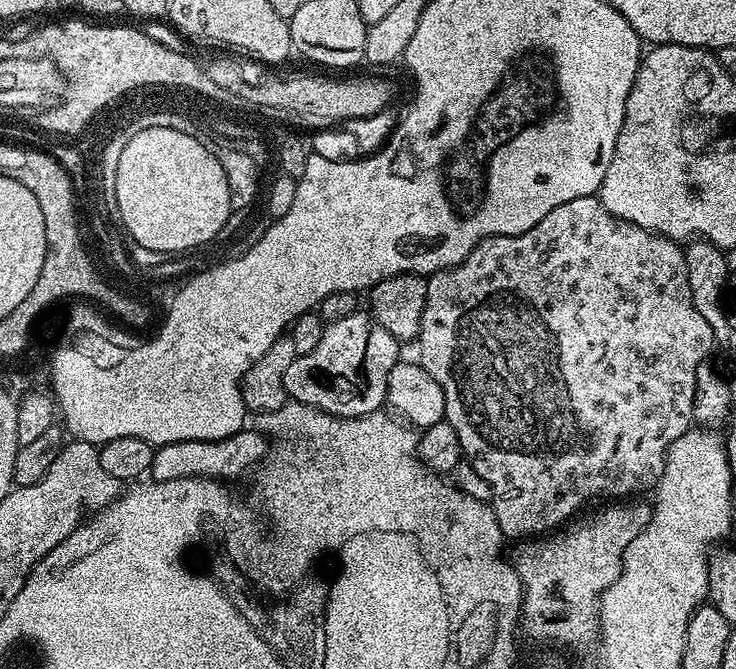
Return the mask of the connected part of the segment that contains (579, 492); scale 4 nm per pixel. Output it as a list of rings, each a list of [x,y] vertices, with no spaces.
[[[599,195],[574,198],[571,202],[562,202],[562,206],[554,206],[538,226],[522,234],[480,240],[460,264],[432,273],[427,281],[426,306],[422,310],[418,337],[418,363],[441,387],[445,395],[444,419],[454,434],[458,434],[463,459],[472,464],[490,486],[491,507],[509,541],[520,542],[559,529],[577,515],[575,512],[587,500],[596,500],[599,496],[604,502],[613,498],[636,498],[639,492],[651,493],[655,489],[662,478],[668,448],[693,427],[694,378],[698,366],[709,359],[708,351],[714,348],[710,322],[702,318],[690,298],[690,274],[686,274],[684,248],[677,241],[610,214],[610,210],[602,206]]]

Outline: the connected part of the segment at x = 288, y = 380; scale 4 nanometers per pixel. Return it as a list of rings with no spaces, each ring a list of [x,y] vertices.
[[[357,310],[346,318],[325,323],[322,338],[318,338],[318,346],[314,346],[310,354],[297,356],[286,370],[284,389],[288,392],[288,400],[342,418],[358,418],[371,412],[379,412],[388,399],[386,382],[390,378],[390,370],[394,370],[401,359],[400,348],[401,341],[396,340],[394,334],[390,334],[390,330],[386,330],[386,326],[379,324],[367,311]]]

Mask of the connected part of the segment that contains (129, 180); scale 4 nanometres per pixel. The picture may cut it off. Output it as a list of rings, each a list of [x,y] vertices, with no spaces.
[[[149,126],[126,143],[118,161],[116,192],[119,223],[124,224],[130,234],[128,236],[150,250],[173,254],[210,243],[219,232],[225,231],[228,216],[234,212],[230,190],[226,186],[226,174],[222,174],[222,166],[218,166],[214,154],[189,134],[161,126]]]

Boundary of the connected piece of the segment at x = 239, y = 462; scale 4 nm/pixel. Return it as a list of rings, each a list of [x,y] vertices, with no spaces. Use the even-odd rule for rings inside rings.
[[[241,430],[230,438],[221,440],[183,440],[173,444],[161,444],[152,453],[150,476],[153,481],[173,480],[183,476],[202,476],[216,482],[236,480],[263,461],[266,455],[266,440],[259,431]]]

